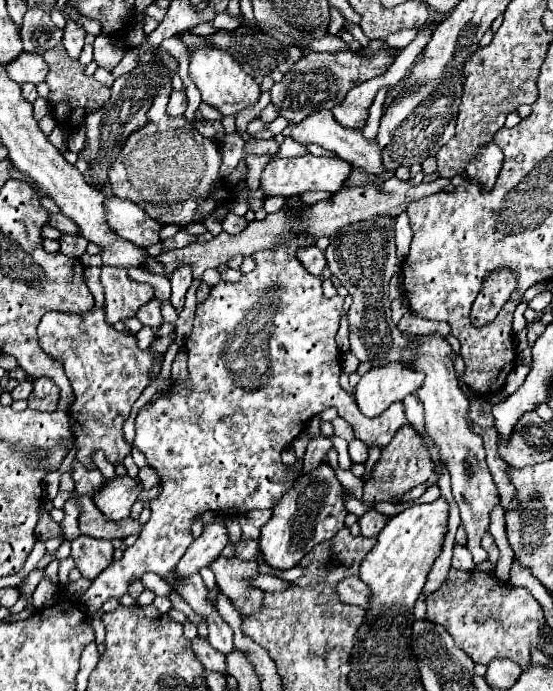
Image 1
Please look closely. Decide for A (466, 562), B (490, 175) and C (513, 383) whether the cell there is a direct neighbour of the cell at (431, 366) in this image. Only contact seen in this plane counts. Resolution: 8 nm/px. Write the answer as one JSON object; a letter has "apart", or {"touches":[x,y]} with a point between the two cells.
{"A":{"touches":[470,554]},"B":"apart","C":"apart"}

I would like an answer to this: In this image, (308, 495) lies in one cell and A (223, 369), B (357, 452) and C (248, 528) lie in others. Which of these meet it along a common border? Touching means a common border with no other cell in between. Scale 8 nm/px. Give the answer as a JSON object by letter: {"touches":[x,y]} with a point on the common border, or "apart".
{"A":{"touches":[288,491]},"B":"apart","C":{"touches":[266,523]}}

